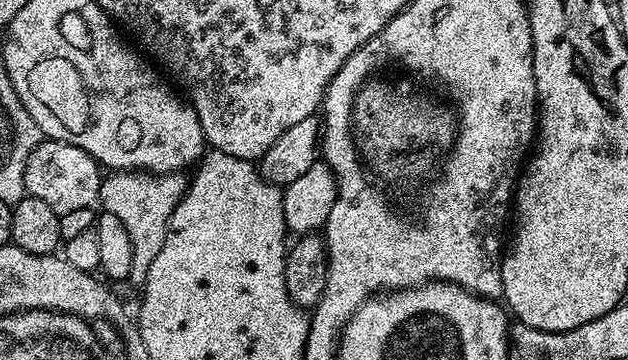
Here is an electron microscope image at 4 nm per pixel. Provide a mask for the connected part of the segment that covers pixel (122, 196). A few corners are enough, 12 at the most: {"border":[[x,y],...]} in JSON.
{"border":[[111,172],[98,205],[133,240],[142,287],[189,185],[174,174]]}

